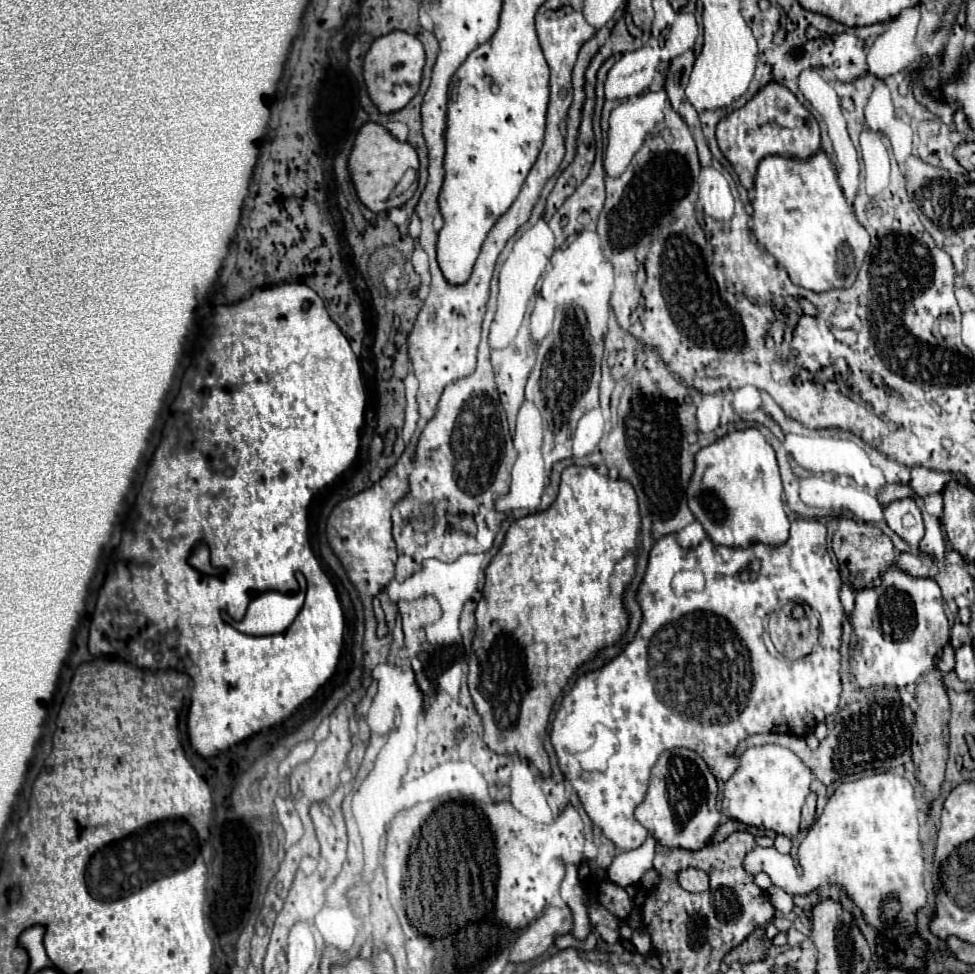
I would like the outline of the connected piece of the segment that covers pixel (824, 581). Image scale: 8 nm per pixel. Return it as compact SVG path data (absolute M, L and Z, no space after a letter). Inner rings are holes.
M796 518L792 522L792 528L790 528L790 538L780 546L768 546L768 544L762 544L762 542L754 542L748 548L728 548L728 546L716 546L714 542L710 542L710 538L704 538L694 548L682 548L678 544L678 540L676 540L676 534L662 536L654 544L654 548L650 550L650 556L648 556L646 574L642 578L642 584L640 584L638 592L636 592L636 600L638 600L638 604L642 608L642 622L640 622L640 628L638 628L634 640L630 640L622 648L622 652L616 658L612 658L610 662L606 662L600 670L584 672L584 674L578 676L576 684L572 686L572 690L562 700L560 710L556 712L556 718L552 722L552 732L550 732L550 742L554 746L558 766L560 766L562 774L564 774L564 778L572 784L572 788L578 794L578 798L580 798L586 814L590 816L592 824L598 826L602 830L602 834L616 844L616 848L620 848L620 850L640 848L644 844L646 836L648 836L648 830L634 818L634 808L644 800L644 794L648 790L650 770L652 770L652 766L656 764L658 756L664 750L678 748L678 746L690 748L710 766L710 772L714 774L716 780L728 780L734 774L736 766L738 766L738 760L736 760L736 756L732 756L732 750L736 748L736 744L740 740L744 740L744 738L748 738L752 734L760 734L760 732L806 736L816 728L818 722L822 722L826 716L836 712L840 690L842 690L842 686L840 686L840 652L838 652L838 648L840 648L840 636L842 636L844 608L842 608L840 598L838 598L840 586L842 586L842 580L840 580L840 574L838 574L838 568L832 564L830 554L826 550L826 526L822 522L818 522L818 520L814 520L814 518ZM682 570L700 570L704 574L704 580L706 580L704 590L702 592L688 592L684 596L676 596L674 590L672 590L672 578L674 578L674 574L678 574ZM788 598L790 598L790 602L808 604L814 612L818 612L818 618L820 618L818 648L814 648L814 652L810 652L808 656L798 658L798 660L792 660L792 658L786 658L786 656L778 656L778 658L772 656L766 650L766 644L764 644L764 638L762 638L766 618L770 616L770 612L778 604L784 604ZM580 752L598 752L598 754L590 754L590 756L598 756L598 762L582 764L580 762Z

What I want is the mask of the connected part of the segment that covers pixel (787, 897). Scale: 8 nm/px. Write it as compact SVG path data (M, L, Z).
M770 886L768 888L768 896L770 896L770 902L774 904L774 908L780 910L782 914L788 914L794 908L794 896L792 894L786 894L778 886Z

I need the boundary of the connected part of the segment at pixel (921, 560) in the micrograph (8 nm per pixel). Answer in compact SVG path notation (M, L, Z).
M900 554L900 558L896 560L896 566L906 570L912 576L920 576L926 578L930 568L932 568L932 556L916 556L916 554Z

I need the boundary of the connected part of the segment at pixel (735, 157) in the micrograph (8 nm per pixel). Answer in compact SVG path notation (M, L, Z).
M770 82L770 86L758 90L758 94L742 108L720 120L716 138L722 154L730 160L746 190L752 190L758 162L764 156L780 154L808 158L820 150L820 130L816 118L796 100L790 90L786 90L786 86L778 86L778 82Z

